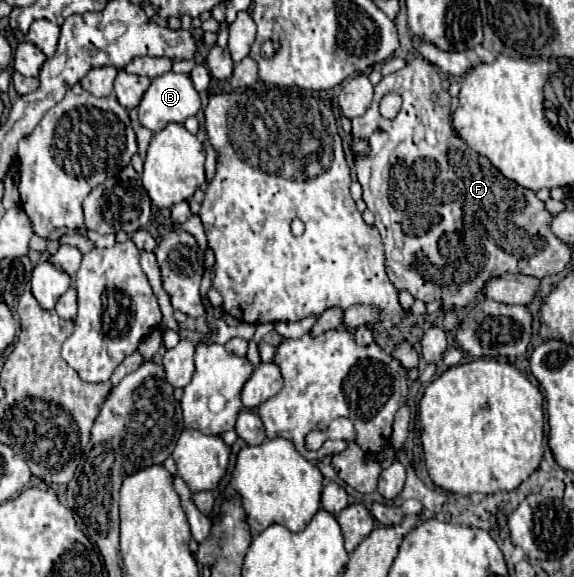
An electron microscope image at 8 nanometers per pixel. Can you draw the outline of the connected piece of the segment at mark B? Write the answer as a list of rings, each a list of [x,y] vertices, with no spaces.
[[[169,71],[169,73],[163,73],[159,77],[155,77],[149,85],[149,89],[145,91],[137,111],[139,111],[139,121],[143,127],[151,129],[153,133],[161,131],[167,123],[179,123],[183,125],[187,117],[191,115],[197,115],[197,111],[201,109],[201,99],[199,99],[199,93],[195,91],[193,87],[193,81],[189,75],[183,75],[183,73],[175,73],[175,71]]]

